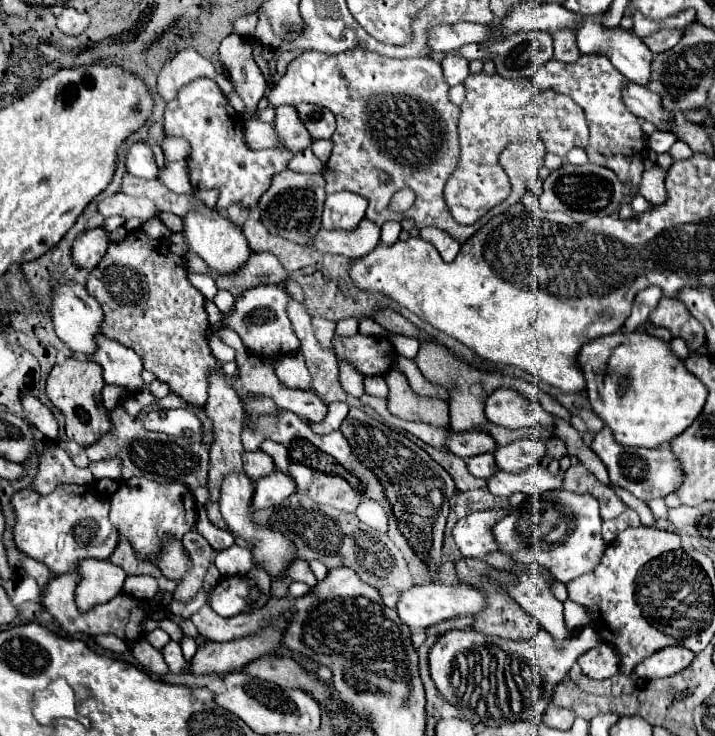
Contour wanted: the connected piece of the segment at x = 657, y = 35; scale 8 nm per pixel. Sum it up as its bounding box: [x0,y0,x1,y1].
[643,29,683,53]

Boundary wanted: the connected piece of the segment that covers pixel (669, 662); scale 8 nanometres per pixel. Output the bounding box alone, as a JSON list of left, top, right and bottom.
[635,645,695,679]

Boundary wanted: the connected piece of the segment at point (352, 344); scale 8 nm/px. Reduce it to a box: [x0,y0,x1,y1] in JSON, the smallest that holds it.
[333,335,397,377]

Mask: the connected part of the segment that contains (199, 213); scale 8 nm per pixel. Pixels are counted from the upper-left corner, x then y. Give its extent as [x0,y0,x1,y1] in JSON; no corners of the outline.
[183,199,253,275]

